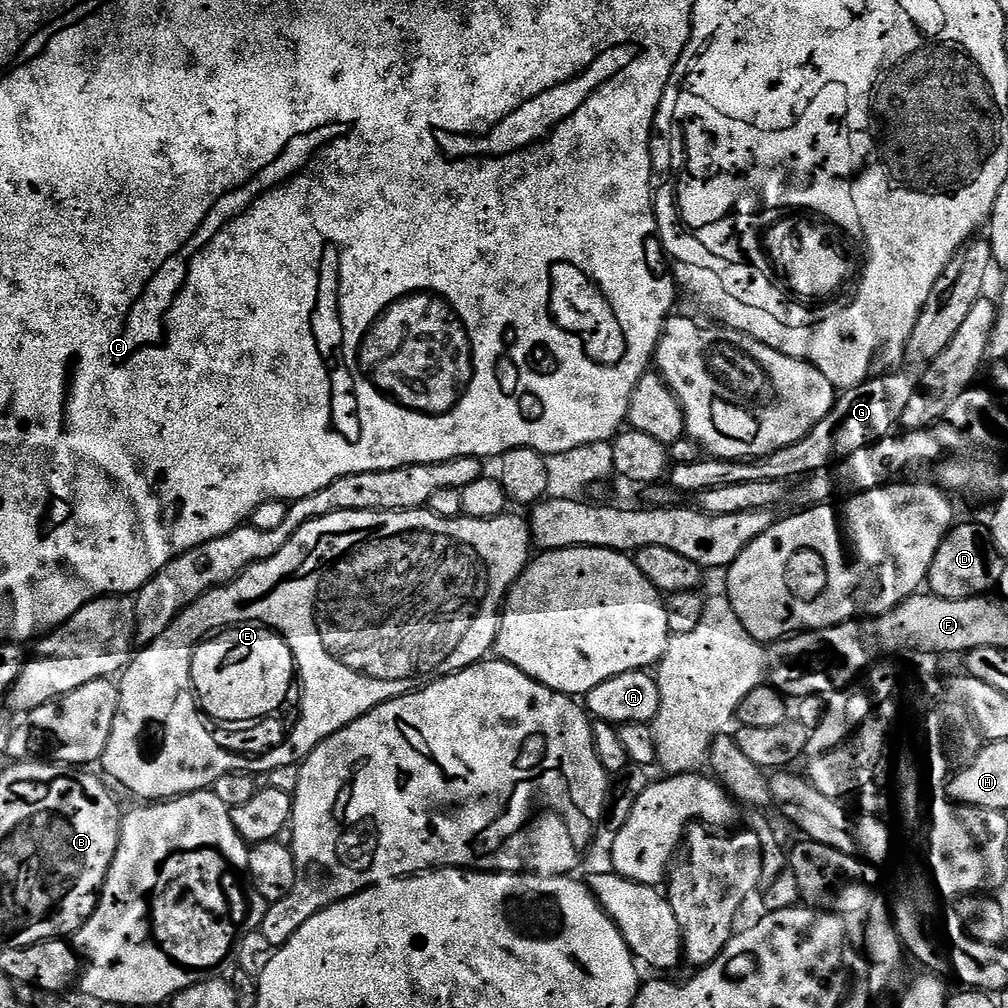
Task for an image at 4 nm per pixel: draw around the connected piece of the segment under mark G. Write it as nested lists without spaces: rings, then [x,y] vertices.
[[[892,370],[880,374],[880,377],[869,378],[853,388],[843,389],[837,395],[836,405],[830,414],[826,414],[826,418],[822,418],[822,422],[818,422],[818,426],[814,426],[806,438],[782,450],[774,450],[774,454],[746,460],[702,458],[698,462],[672,464],[666,476],[667,483],[672,483],[680,492],[699,494],[718,490],[722,486],[742,486],[742,482],[791,482],[792,479],[807,478],[814,472],[831,469],[854,454],[854,450],[862,450],[875,440],[883,440],[895,429],[892,427],[900,424],[902,410],[906,410],[906,405],[918,387],[918,376],[917,373],[896,371],[900,370]]]

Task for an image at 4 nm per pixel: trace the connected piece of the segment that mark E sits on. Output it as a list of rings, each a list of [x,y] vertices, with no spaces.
[[[425,506],[423,508],[415,508],[414,510],[402,510],[401,512],[346,510],[345,512],[326,514],[322,518],[307,520],[307,522],[293,534],[290,538],[290,542],[286,542],[286,546],[282,546],[282,550],[278,550],[278,554],[274,554],[269,560],[257,560],[255,564],[251,564],[236,580],[230,581],[229,584],[222,585],[221,588],[212,588],[205,596],[198,597],[192,605],[185,608],[184,611],[177,616],[176,621],[174,621],[154,643],[141,647],[139,651],[133,655],[132,659],[128,662],[127,668],[124,669],[118,680],[120,690],[118,714],[114,714],[114,726],[110,730],[110,742],[106,742],[106,750],[102,757],[102,765],[104,764],[105,772],[103,772],[103,775],[107,777],[109,781],[117,780],[126,791],[133,792],[136,796],[141,796],[141,798],[144,799],[141,801],[163,802],[177,796],[184,796],[187,792],[202,792],[211,789],[213,787],[212,783],[214,783],[215,780],[220,780],[223,776],[230,775],[231,772],[261,772],[261,774],[267,774],[282,766],[300,764],[322,741],[333,736],[338,730],[345,728],[350,722],[354,722],[359,716],[365,716],[371,708],[377,708],[379,704],[385,704],[388,700],[405,696],[408,692],[415,692],[416,689],[432,683],[433,680],[439,680],[442,676],[453,676],[455,672],[460,672],[464,668],[470,668],[472,665],[480,663],[481,660],[485,659],[485,657],[493,651],[504,601],[512,585],[516,583],[518,577],[520,577],[522,573],[524,573],[524,569],[528,567],[530,563],[528,551],[533,551],[534,548],[532,543],[532,531],[528,529],[527,519],[525,519],[523,515],[521,517],[512,515],[513,514],[505,514],[498,518],[486,518],[485,520],[470,518],[463,514],[455,516],[454,518],[442,518],[438,514],[431,512],[431,510]]]

